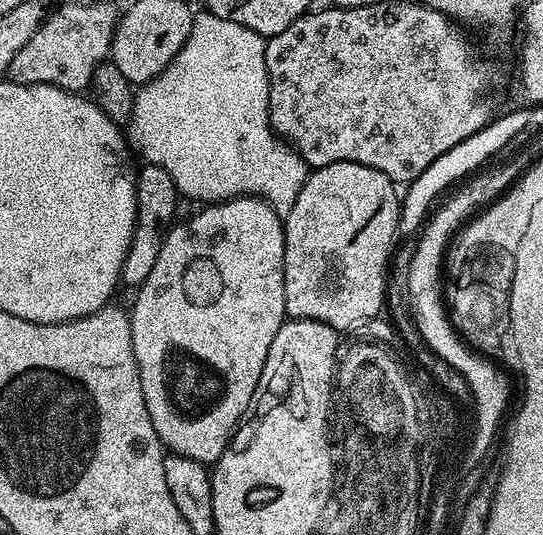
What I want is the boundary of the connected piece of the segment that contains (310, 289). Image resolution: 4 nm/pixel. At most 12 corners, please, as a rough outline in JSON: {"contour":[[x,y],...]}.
{"contour":[[312,169],[284,213],[285,315],[382,315],[399,192]]}

